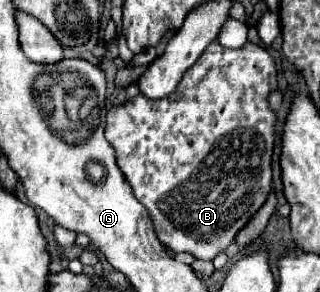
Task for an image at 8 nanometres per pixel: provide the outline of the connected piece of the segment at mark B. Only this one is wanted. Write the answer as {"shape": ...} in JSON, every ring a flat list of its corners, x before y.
{"shape":[[213,42,207,46,207,50,199,56,199,60,185,72,181,78,177,90,161,100,149,100,141,94,133,98,131,102,125,102,117,108,111,108,107,112,107,126,105,126,105,138,115,148,117,154,117,166,125,174,127,182,133,188,135,198,149,210,151,220,155,222,155,232,161,240,161,244,169,250,177,252,189,252,197,260,213,260,217,254,225,252,227,246,235,240,237,232,245,228,245,224,251,220,251,216,265,204,269,192,271,192,271,154,275,144,275,114,269,108,269,94,277,90,277,70,273,58,267,54,265,48,247,42,243,48,223,48,219,42]]}

